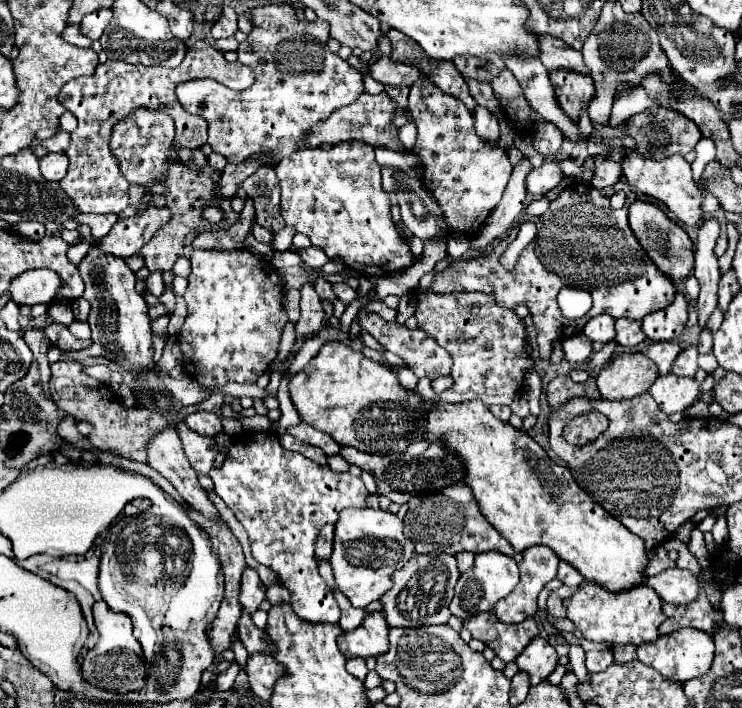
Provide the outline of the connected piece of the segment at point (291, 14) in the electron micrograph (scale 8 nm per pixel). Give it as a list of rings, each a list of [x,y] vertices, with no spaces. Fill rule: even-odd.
[[[269,5],[253,9],[253,31],[247,41],[239,45],[239,63],[247,65],[255,73],[255,83],[243,91],[234,91],[212,79],[187,81],[177,87],[177,97],[189,113],[197,113],[209,123],[209,145],[213,151],[225,155],[229,163],[241,163],[253,153],[273,151],[277,153],[275,165],[285,155],[299,149],[305,133],[319,121],[327,119],[335,109],[353,103],[363,93],[363,77],[359,71],[347,65],[337,53],[327,49],[329,27],[323,19],[299,21],[291,5]]]

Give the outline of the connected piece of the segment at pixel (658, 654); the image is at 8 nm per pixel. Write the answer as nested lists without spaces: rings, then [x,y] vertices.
[[[695,629],[673,631],[669,635],[661,635],[653,643],[641,643],[637,647],[637,659],[641,663],[653,667],[663,677],[667,677],[671,681],[679,681],[679,683],[685,683],[685,681],[699,677],[699,675],[705,675],[713,663],[713,655],[715,655],[713,637],[707,635],[705,631],[695,631]]]

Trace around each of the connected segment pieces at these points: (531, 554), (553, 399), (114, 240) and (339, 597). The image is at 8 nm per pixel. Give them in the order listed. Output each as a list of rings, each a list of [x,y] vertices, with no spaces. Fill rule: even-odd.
[[[543,545],[523,551],[523,561],[519,563],[521,581],[511,595],[503,597],[491,609],[491,613],[495,613],[501,623],[521,623],[523,619],[533,617],[537,611],[537,595],[557,577],[557,565],[559,557]]]
[[[555,377],[547,387],[547,401],[551,407],[563,405],[571,397],[599,399],[595,383],[575,383],[571,377]]]
[[[149,207],[143,215],[133,215],[125,221],[117,221],[109,235],[99,239],[99,247],[115,257],[131,257],[135,255],[153,233],[169,221],[171,213],[167,207]]]
[[[335,591],[335,601],[339,603],[339,609],[341,609],[341,621],[339,621],[339,627],[343,631],[353,631],[355,625],[359,625],[365,617],[365,611],[359,611],[359,609],[353,609],[349,603],[347,603],[347,597],[341,593],[341,591]]]

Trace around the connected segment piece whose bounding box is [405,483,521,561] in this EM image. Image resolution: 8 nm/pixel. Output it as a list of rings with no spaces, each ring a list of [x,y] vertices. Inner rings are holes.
[[[451,485],[435,495],[421,495],[409,501],[409,511],[405,515],[405,535],[415,543],[415,553],[439,555],[439,553],[483,553],[483,551],[499,551],[503,555],[521,561],[521,553],[517,553],[507,539],[497,533],[491,523],[483,517],[473,497],[473,491],[463,485]]]

